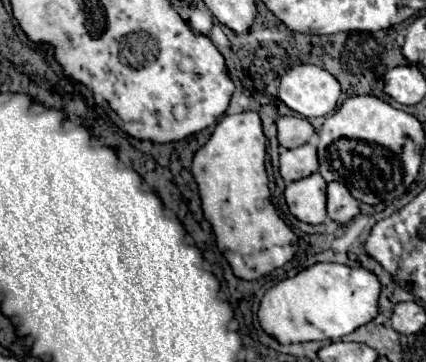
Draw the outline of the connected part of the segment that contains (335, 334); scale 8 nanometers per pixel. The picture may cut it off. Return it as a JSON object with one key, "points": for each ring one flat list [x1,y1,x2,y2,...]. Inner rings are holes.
{"points":[[313,264,301,270,293,278,285,278,273,288,269,288,261,300,257,318,261,328,281,344,305,342,305,340,333,340,351,334,359,326,371,322,377,316,377,298,379,298,379,280,365,268,349,268,343,264]]}

